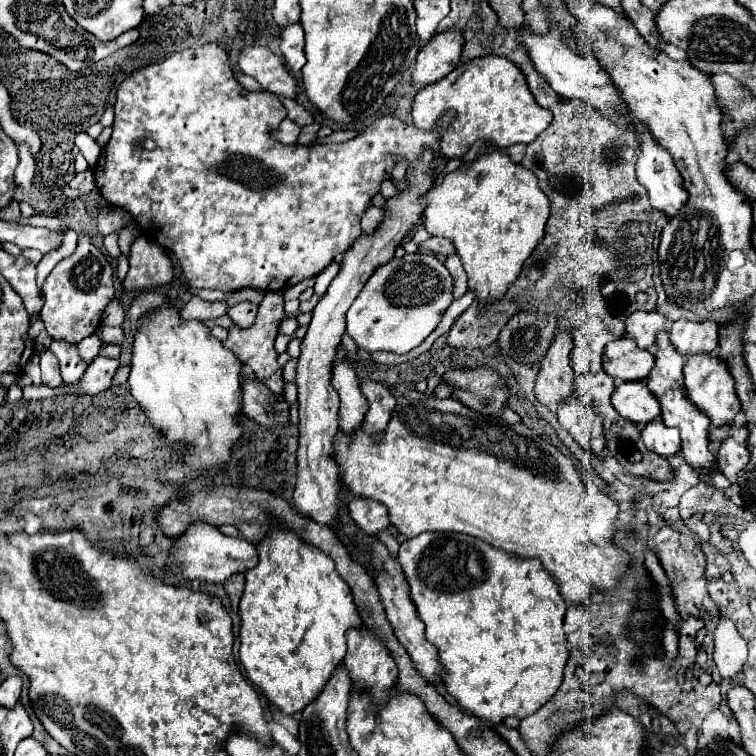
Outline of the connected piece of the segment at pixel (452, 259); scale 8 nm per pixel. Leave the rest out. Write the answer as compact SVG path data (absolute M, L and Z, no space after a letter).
M449 255L445 259L445 265L447 265L447 269L449 269L449 273L451 273L453 281L455 281L455 285L453 285L453 297L459 299L467 291L467 273L465 273L465 269L463 269L463 265L461 265L461 261L459 261L457 255Z

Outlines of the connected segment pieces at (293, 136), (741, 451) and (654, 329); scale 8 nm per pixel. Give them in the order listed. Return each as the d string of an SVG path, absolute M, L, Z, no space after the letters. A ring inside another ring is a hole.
M283 119L283 123L279 125L279 129L275 131L275 139L283 145L295 145L297 143L297 135L299 135L299 127L291 121L291 119Z
M725 439L721 443L721 449L717 453L717 461L719 461L719 469L721 473L735 483L737 481L737 473L749 463L749 449L743 443L737 443L735 439Z
M635 311L627 319L627 335L641 347L649 349L657 341L657 333L667 329L667 319L657 311Z

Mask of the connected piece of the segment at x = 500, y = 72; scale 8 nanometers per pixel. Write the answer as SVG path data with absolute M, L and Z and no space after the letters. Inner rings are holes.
M499 55L475 57L455 67L447 77L423 87L413 97L413 125L433 131L439 113L455 111L455 119L441 129L441 153L447 159L465 155L475 141L493 141L497 147L535 141L553 121L553 115L539 107L527 89L525 75L513 61Z

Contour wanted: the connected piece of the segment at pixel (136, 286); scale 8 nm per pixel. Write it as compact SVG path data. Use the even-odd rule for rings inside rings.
M147 237L135 239L131 245L129 273L123 281L123 291L145 291L169 283L173 283L173 265L163 249Z

